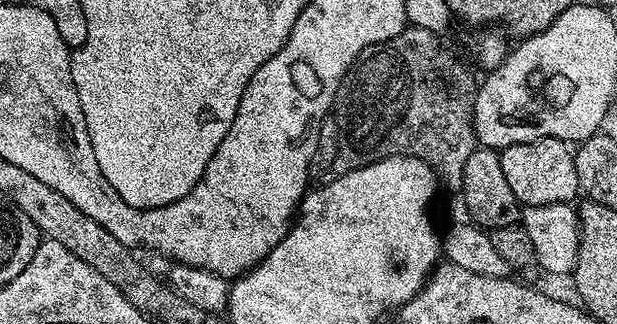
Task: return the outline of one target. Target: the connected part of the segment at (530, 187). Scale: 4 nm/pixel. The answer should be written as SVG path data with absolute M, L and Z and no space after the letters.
M543 137L519 145L502 147L499 154L503 165L503 174L507 177L507 185L511 185L511 193L515 193L518 204L534 207L552 203L573 203L576 200L576 195L579 195L579 177L575 173L575 151L565 140Z

